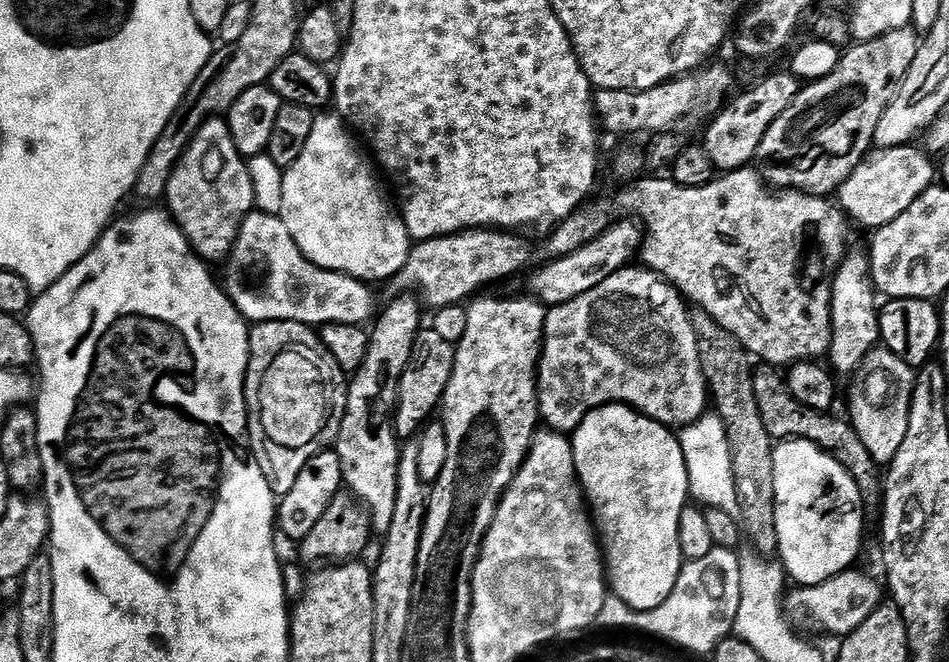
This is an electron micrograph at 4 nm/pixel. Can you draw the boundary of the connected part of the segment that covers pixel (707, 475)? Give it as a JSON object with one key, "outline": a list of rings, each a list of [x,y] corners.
{"outline":[[[705,414],[692,424],[679,429],[682,454],[686,458],[688,471],[688,491],[691,499],[705,509],[717,508],[733,518],[739,517],[738,490],[734,482],[732,451],[722,418],[715,414]]]}

